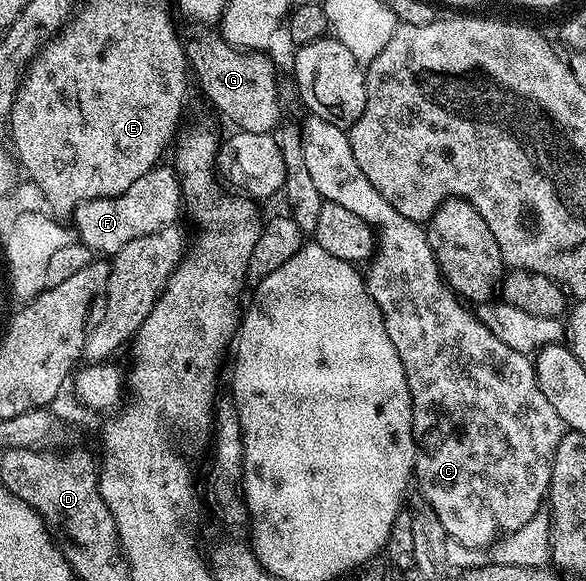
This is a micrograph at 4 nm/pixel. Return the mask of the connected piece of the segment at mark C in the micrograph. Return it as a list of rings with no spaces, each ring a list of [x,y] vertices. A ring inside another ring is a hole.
[[[310,115],[307,120],[302,131],[300,130],[302,156],[304,157],[304,169],[308,169],[308,174],[311,175],[316,189],[320,189],[325,202],[344,205],[344,209],[356,213],[356,217],[360,217],[360,221],[364,221],[376,232],[374,254],[365,268],[364,278],[368,293],[376,301],[376,305],[384,317],[384,329],[388,329],[388,337],[392,337],[392,345],[396,345],[396,353],[400,353],[400,365],[404,365],[404,373],[412,397],[412,425],[414,426],[413,436],[416,448],[413,478],[416,480],[416,487],[418,483],[419,489],[422,490],[419,491],[421,498],[425,499],[428,505],[432,505],[436,517],[440,517],[440,525],[444,525],[447,536],[453,542],[455,539],[459,548],[493,548],[500,537],[528,525],[528,521],[532,521],[532,517],[543,510],[550,490],[554,454],[562,440],[564,424],[560,421],[556,409],[552,409],[548,397],[544,397],[544,393],[540,393],[540,385],[536,381],[531,356],[522,355],[516,349],[508,349],[508,345],[504,345],[504,341],[499,341],[492,333],[492,329],[485,327],[479,321],[477,314],[463,300],[459,299],[455,292],[450,290],[450,286],[447,285],[442,277],[442,272],[438,269],[438,262],[434,260],[425,226],[415,219],[404,217],[404,213],[392,209],[392,205],[378,192],[376,185],[372,185],[372,181],[368,181],[368,177],[364,177],[360,165],[356,165],[356,157],[352,157],[349,134],[343,128],[332,125],[315,115]]]

